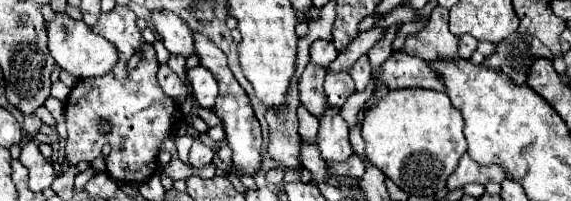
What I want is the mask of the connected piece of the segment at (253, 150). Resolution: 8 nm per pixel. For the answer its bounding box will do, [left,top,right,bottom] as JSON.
[194,31,262,175]

